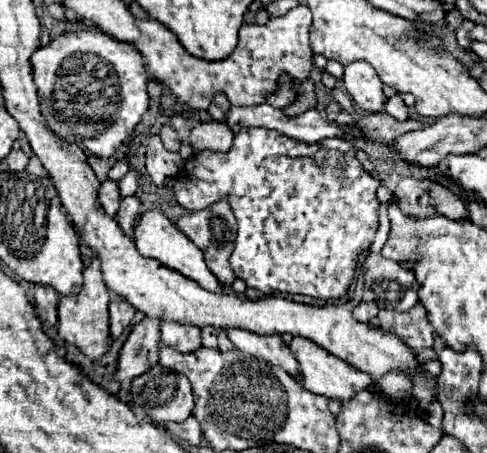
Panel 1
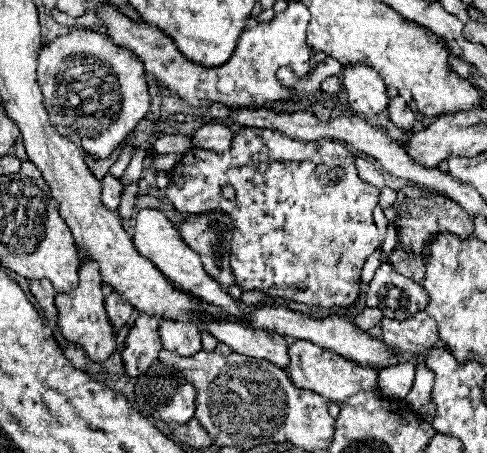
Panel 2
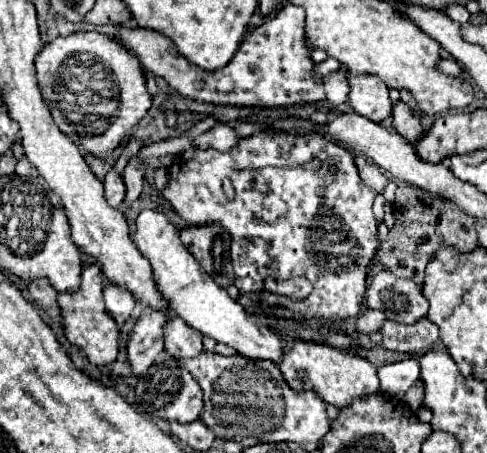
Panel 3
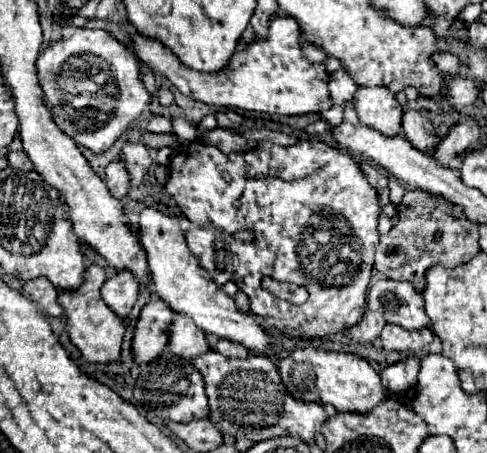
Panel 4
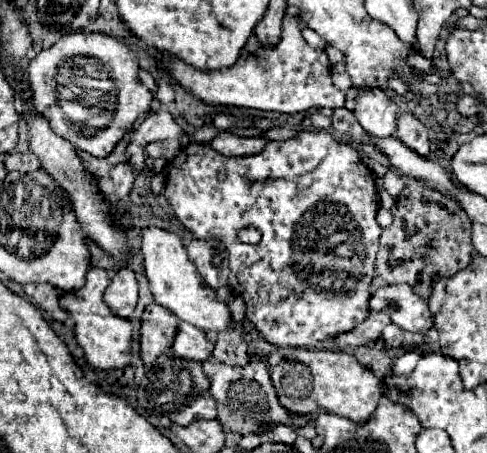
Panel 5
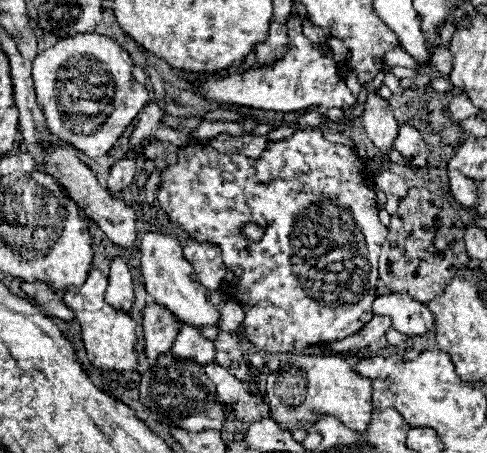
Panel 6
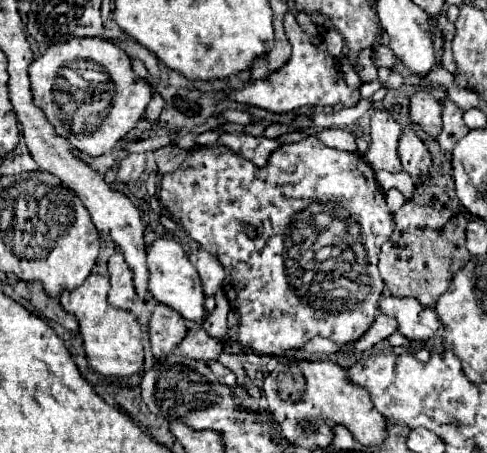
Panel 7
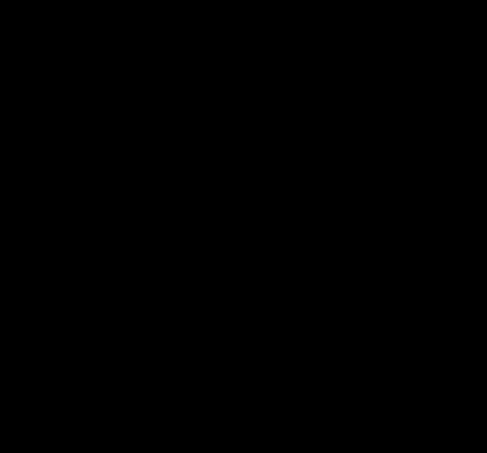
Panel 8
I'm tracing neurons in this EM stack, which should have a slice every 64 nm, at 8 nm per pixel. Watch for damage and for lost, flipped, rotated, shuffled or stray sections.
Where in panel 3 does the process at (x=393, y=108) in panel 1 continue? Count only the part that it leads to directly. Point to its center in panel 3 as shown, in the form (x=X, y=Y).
(x=406, y=123)

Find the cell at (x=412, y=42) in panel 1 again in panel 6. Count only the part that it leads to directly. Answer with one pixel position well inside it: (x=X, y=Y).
(x=342, y=6)

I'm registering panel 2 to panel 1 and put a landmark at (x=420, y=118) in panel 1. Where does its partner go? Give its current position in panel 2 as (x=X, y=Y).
(x=418, y=119)

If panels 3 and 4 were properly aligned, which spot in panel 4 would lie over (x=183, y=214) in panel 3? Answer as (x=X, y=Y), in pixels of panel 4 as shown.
(x=186, y=209)

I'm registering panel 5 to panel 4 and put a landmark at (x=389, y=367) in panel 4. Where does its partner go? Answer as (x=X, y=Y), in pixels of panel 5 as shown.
(x=389, y=365)

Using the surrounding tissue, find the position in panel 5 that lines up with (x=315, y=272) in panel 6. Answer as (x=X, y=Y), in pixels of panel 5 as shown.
(x=310, y=271)

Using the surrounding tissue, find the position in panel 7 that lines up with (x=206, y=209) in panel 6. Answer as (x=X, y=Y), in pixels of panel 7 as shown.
(x=210, y=212)

